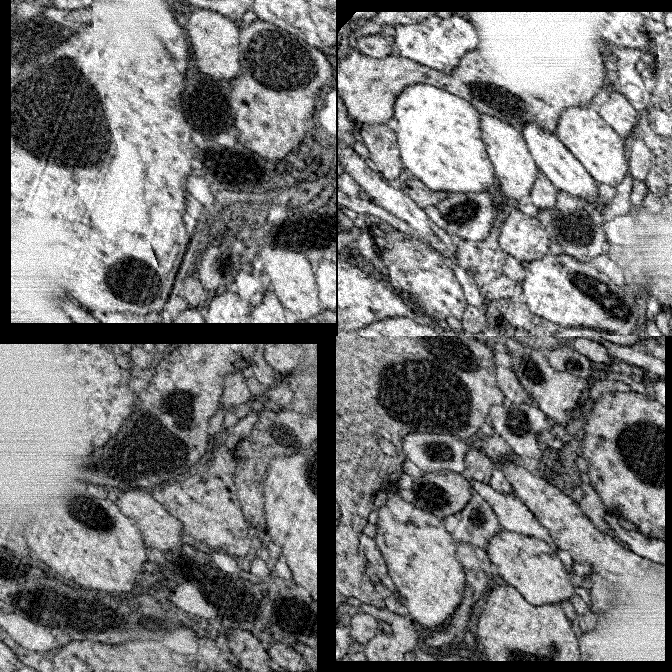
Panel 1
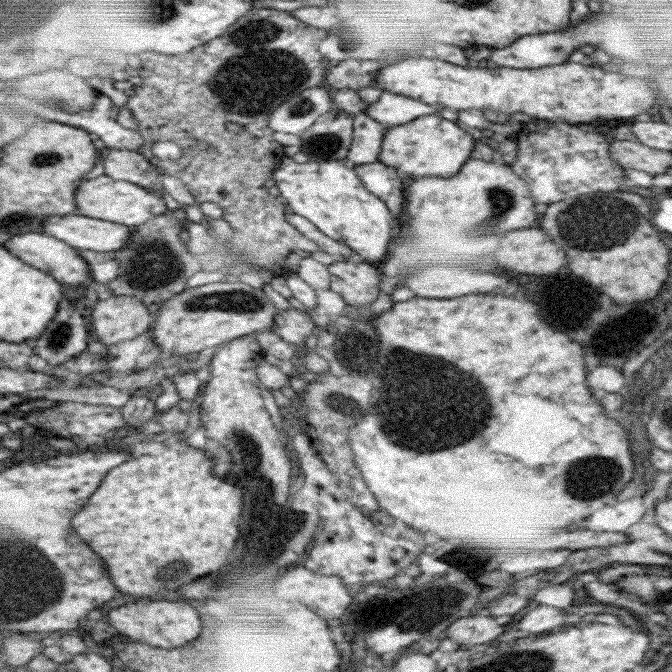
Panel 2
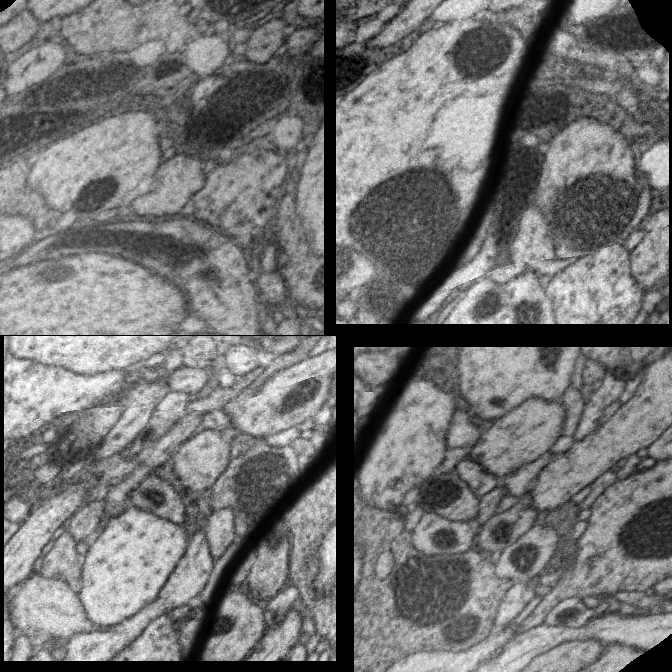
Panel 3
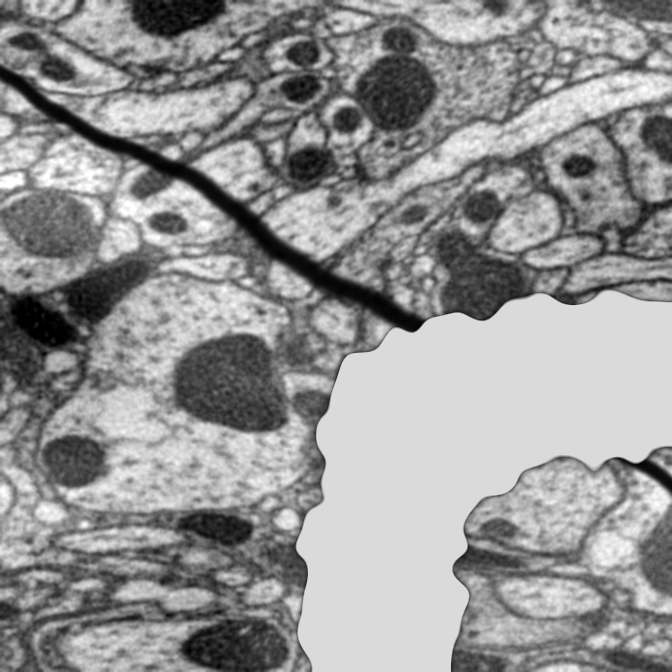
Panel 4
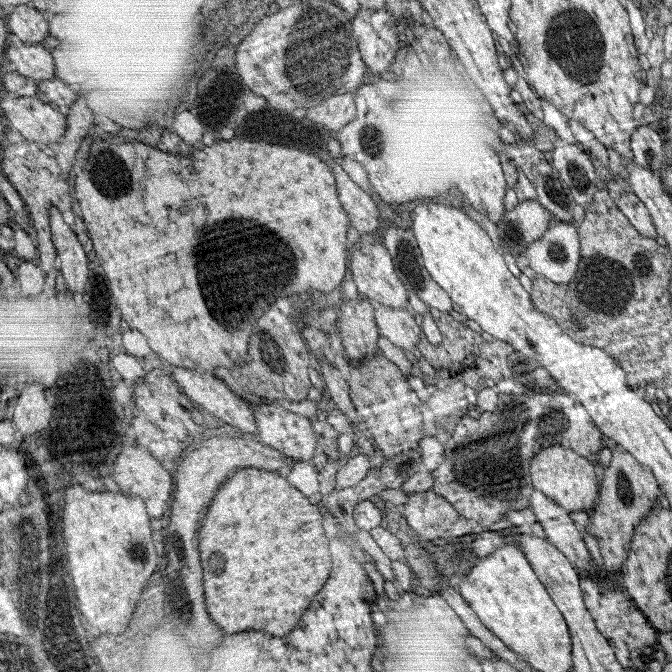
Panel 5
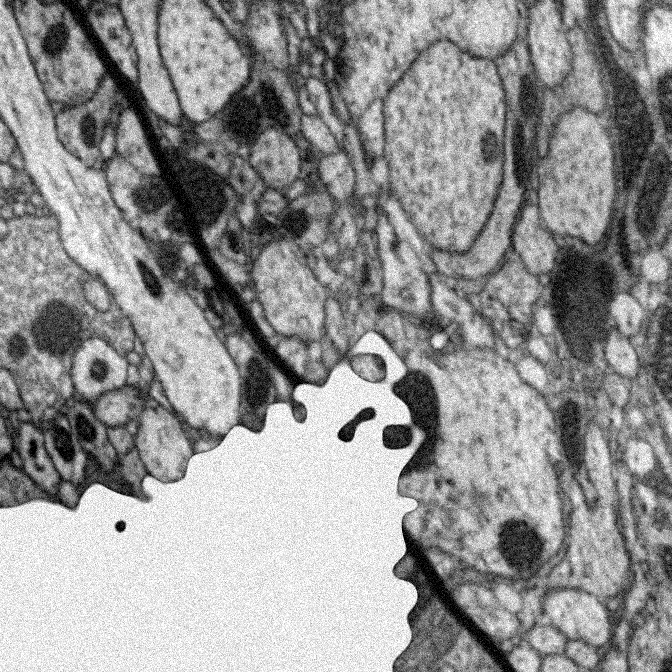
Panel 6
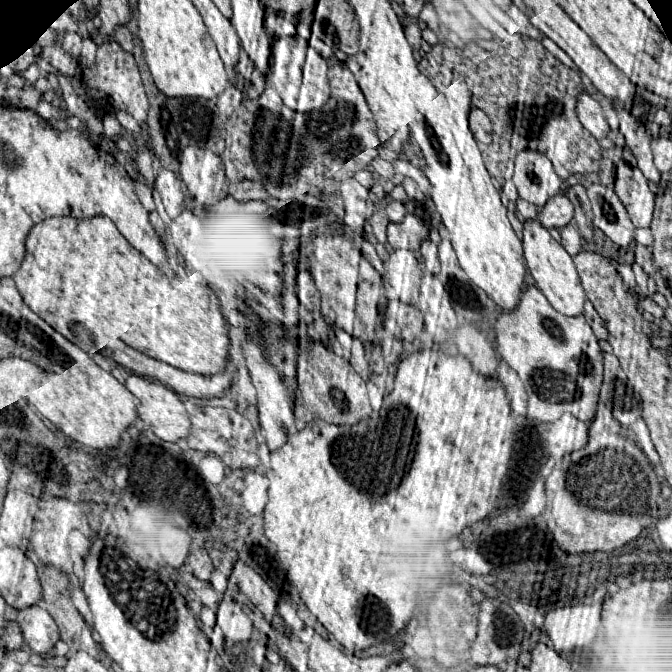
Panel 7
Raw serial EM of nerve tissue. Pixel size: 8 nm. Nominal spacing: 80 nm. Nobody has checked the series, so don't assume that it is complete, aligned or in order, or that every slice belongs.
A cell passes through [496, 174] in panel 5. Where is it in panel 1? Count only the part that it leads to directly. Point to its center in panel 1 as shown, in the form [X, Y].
[532, 567]

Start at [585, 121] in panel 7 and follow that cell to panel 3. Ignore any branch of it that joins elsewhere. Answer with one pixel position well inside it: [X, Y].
[519, 595]

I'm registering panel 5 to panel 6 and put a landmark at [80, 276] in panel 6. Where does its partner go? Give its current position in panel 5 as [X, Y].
[598, 335]

